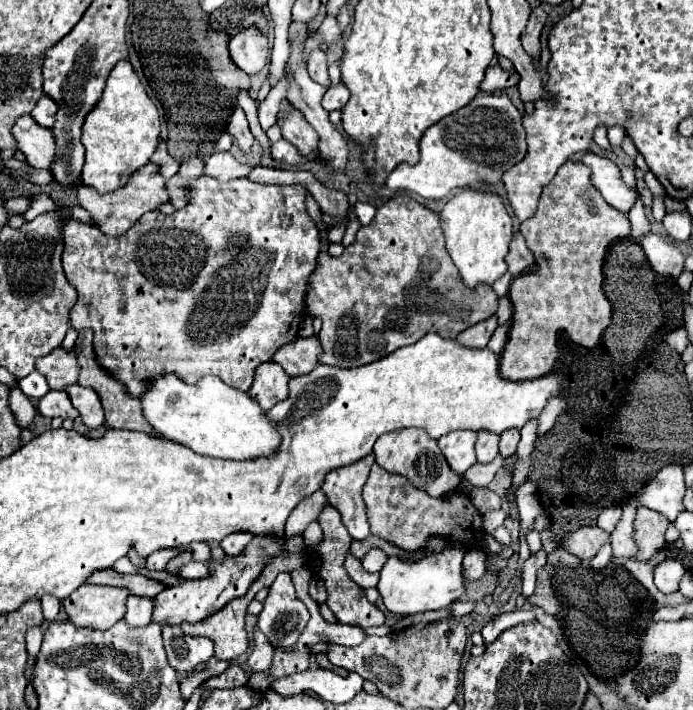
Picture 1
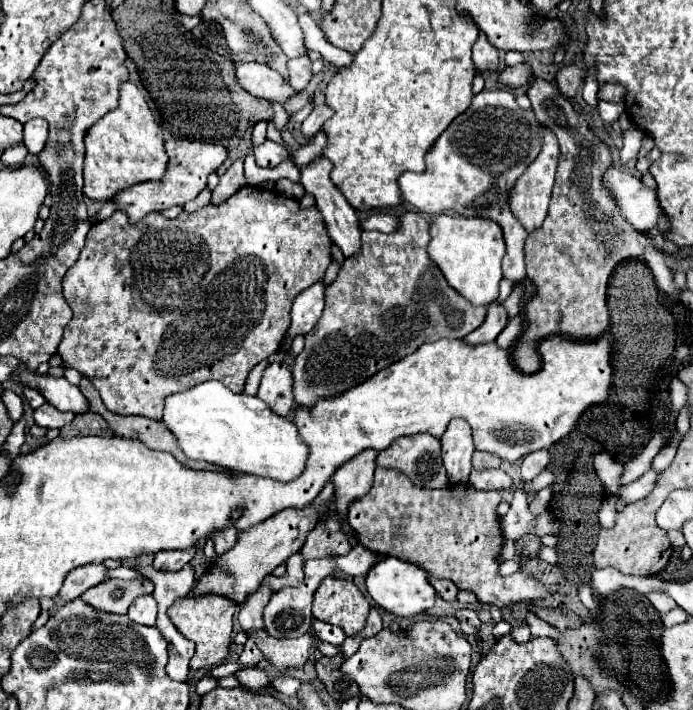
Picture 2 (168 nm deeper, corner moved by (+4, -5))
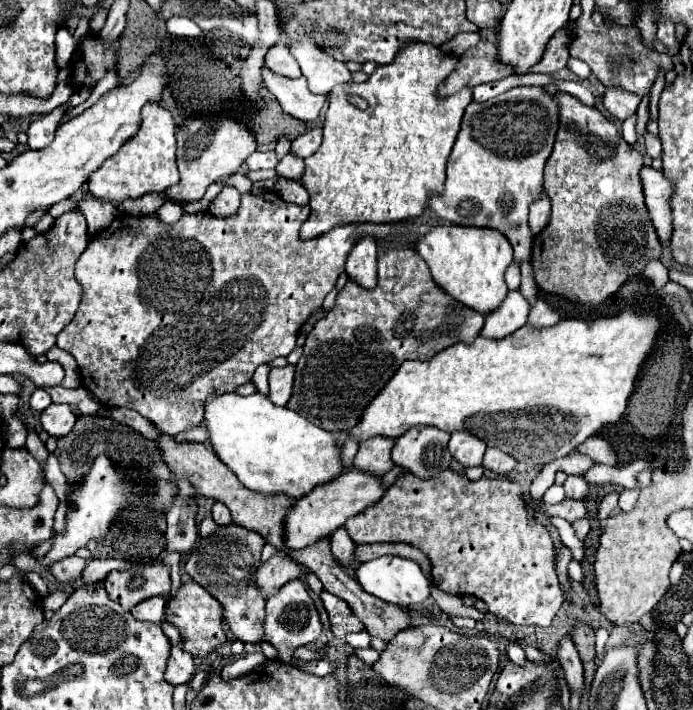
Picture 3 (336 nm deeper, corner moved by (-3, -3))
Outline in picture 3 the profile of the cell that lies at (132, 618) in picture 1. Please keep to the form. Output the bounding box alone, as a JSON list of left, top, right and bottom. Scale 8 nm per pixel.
[130,596,166,624]

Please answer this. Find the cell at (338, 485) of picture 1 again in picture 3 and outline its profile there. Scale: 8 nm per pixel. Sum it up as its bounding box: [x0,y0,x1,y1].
[354,436,394,476]

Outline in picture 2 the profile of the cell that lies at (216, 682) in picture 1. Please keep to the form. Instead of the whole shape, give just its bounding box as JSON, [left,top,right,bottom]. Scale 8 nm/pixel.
[235,668,269,692]

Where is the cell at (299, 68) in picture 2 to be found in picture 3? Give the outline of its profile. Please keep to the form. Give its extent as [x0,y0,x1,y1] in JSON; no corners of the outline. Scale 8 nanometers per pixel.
[264,42,302,78]

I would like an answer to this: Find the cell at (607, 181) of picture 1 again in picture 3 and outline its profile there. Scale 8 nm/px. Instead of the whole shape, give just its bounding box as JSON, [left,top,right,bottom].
[640,166,672,242]

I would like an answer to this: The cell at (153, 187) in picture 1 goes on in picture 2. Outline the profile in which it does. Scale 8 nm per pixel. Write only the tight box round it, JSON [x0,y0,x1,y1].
[115,138,229,224]

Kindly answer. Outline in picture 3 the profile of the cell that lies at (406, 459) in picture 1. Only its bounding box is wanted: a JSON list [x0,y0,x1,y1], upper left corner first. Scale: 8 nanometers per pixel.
[392,426,450,480]

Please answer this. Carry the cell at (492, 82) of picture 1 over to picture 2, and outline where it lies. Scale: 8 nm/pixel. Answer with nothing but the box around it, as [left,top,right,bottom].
[501,62,533,88]

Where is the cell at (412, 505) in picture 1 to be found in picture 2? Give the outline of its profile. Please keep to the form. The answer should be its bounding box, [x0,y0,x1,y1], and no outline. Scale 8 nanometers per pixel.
[349,468,547,608]

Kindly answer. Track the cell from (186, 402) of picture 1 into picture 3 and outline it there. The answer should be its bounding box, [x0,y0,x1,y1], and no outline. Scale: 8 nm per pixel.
[204,394,342,498]

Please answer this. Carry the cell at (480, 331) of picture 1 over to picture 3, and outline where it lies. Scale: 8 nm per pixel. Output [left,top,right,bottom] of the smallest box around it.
[480,290,530,340]

